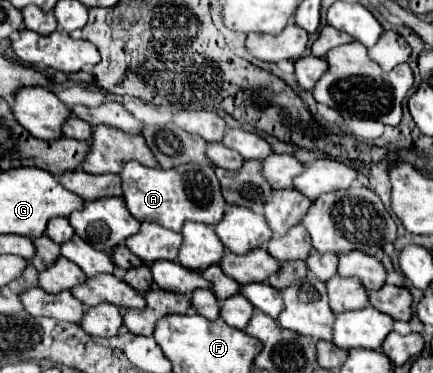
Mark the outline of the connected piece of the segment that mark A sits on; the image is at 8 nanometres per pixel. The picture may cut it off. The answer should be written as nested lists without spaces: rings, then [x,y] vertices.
[[[126,162],[122,172],[120,172],[120,178],[122,178],[122,198],[126,202],[126,208],[140,222],[150,220],[150,222],[156,222],[156,224],[160,224],[168,230],[180,232],[182,224],[188,222],[188,220],[202,222],[202,224],[216,224],[224,216],[226,202],[220,194],[220,184],[218,184],[218,178],[214,174],[214,166],[208,166],[208,164],[182,164],[182,166],[172,168],[172,170],[162,170],[162,168],[158,170],[158,168],[142,166],[138,162]]]

